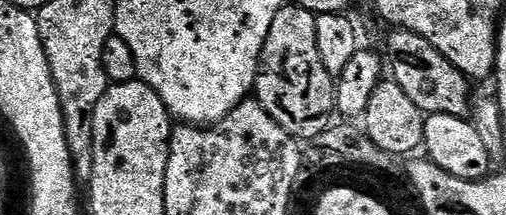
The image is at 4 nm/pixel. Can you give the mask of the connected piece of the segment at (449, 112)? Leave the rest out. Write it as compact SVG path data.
M410 30L392 31L389 42L393 45L393 50L397 53L397 63L393 66L392 81L407 92L407 96L415 108L419 108L424 114L442 114L443 116L459 116L460 118L469 118L471 114L471 86L470 79L465 77L443 52L431 48L423 36L419 36Z

